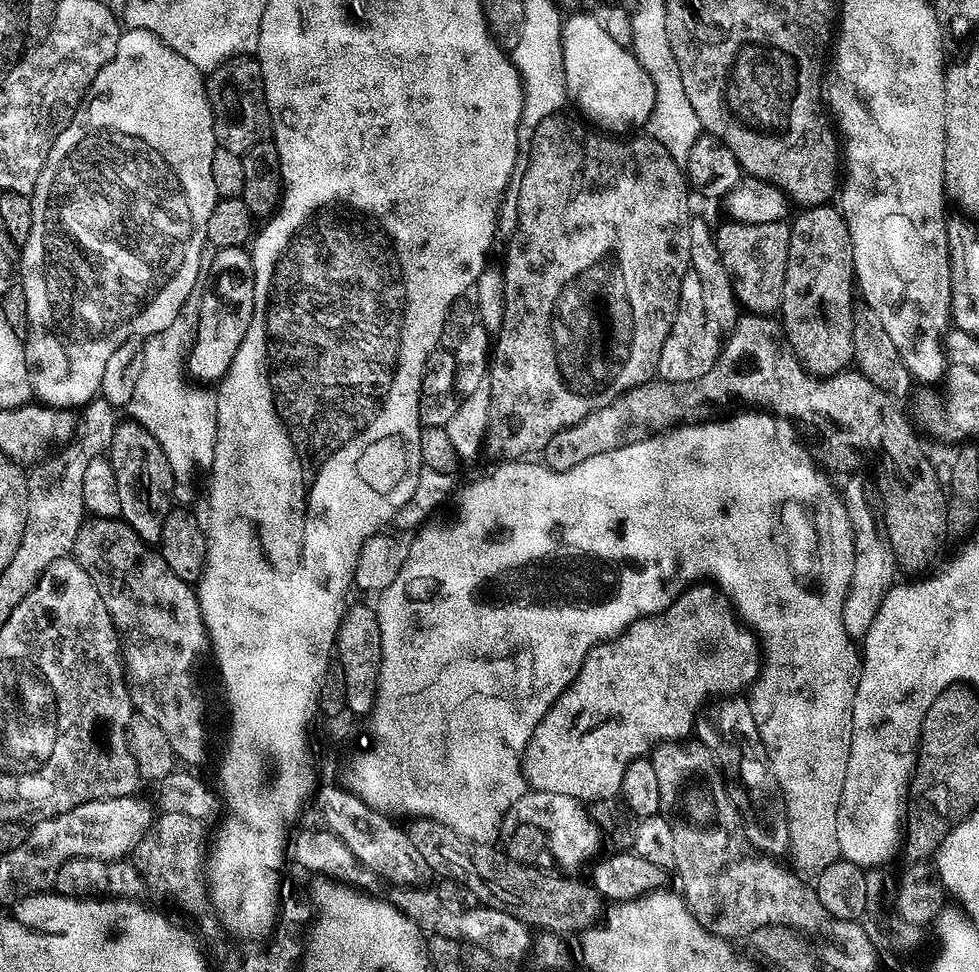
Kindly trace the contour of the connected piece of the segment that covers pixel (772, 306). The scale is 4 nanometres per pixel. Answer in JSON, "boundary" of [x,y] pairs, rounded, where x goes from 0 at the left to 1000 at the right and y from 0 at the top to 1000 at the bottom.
{"boundary":[[[741,225],[736,235],[730,236],[729,242],[735,269],[748,283],[752,306],[757,314],[760,313],[767,322],[789,323],[794,320],[799,311],[799,294],[803,294],[803,274],[805,273],[805,258],[807,257],[807,234],[802,227],[777,228],[766,231],[762,228]]]}

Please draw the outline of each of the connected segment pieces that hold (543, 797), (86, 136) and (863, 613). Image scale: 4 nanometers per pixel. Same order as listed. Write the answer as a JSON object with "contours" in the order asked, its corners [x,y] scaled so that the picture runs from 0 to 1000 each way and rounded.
{"contours":[[[[536,814],[525,832],[526,843],[532,848],[550,850],[560,861],[559,876],[573,889],[573,894],[582,895],[586,889],[614,876],[615,861],[613,851],[607,847],[602,832],[593,824],[578,817],[562,817],[561,815]]],[[[136,29],[124,32],[116,60],[100,72],[100,80],[96,80],[90,96],[82,104],[76,121],[72,121],[63,138],[59,138],[47,163],[47,171],[43,171],[43,179],[39,179],[39,187],[32,200],[35,233],[31,233],[31,245],[27,245],[18,259],[18,291],[27,298],[29,324],[25,363],[33,402],[40,415],[50,420],[78,422],[99,410],[112,364],[116,364],[125,352],[150,348],[170,340],[170,335],[178,331],[182,319],[186,319],[186,311],[201,299],[200,287],[206,284],[207,259],[212,251],[210,228],[215,228],[215,216],[219,216],[223,205],[219,195],[219,158],[222,151],[209,75],[204,74],[198,64],[186,60],[186,56],[174,51],[174,47],[166,45],[157,35]]],[[[870,488],[860,498],[862,524],[866,527],[866,535],[870,539],[872,553],[872,595],[868,595],[868,607],[864,611],[864,619],[860,623],[860,642],[872,656],[880,656],[889,648],[893,635],[897,633],[897,623],[901,623],[901,615],[916,600],[917,581],[915,571],[907,557],[907,549],[903,545],[897,523],[891,520],[893,506],[887,503],[885,495],[878,488]]]]}

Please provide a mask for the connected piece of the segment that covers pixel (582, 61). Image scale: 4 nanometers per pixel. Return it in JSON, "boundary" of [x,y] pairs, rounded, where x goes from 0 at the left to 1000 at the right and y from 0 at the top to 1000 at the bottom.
{"boundary":[[[603,12],[583,13],[576,21],[574,51],[580,101],[608,131],[625,138],[641,138],[661,129],[668,111],[668,86],[645,50],[631,46],[619,33],[616,22],[605,15]]]}

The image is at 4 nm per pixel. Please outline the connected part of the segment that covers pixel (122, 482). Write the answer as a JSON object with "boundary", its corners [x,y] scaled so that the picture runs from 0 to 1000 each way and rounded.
{"boundary":[[[138,434],[120,435],[112,462],[112,472],[116,492],[121,496],[122,534],[126,535],[137,549],[143,551],[146,559],[155,562],[160,559],[165,549],[165,537],[171,533],[175,515],[178,510],[178,495],[174,475],[170,475],[170,467],[165,459],[146,440]]]}

